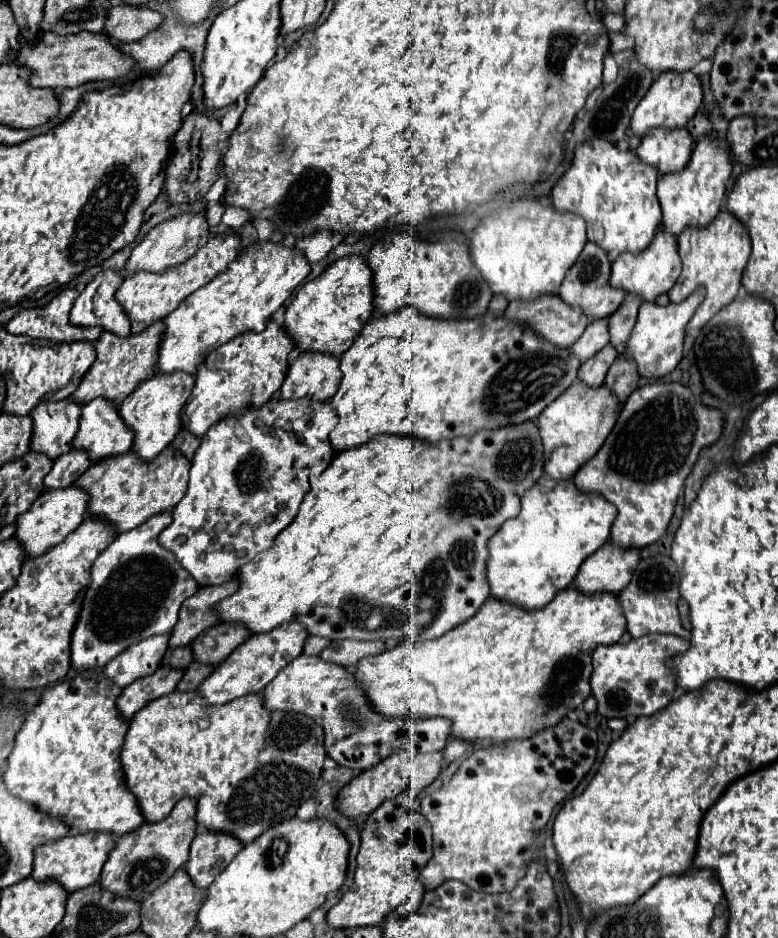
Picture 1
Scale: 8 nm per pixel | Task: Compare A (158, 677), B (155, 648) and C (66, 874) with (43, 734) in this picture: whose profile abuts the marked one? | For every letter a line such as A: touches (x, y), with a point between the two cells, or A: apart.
A: touches (118, 707)
B: touches (111, 679)
C: touches (94, 831)

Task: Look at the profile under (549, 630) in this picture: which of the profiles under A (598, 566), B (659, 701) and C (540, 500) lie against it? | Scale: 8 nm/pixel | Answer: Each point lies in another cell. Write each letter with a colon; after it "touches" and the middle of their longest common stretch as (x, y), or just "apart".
A: touches (593, 592)
B: touches (592, 665)
C: touches (528, 607)

